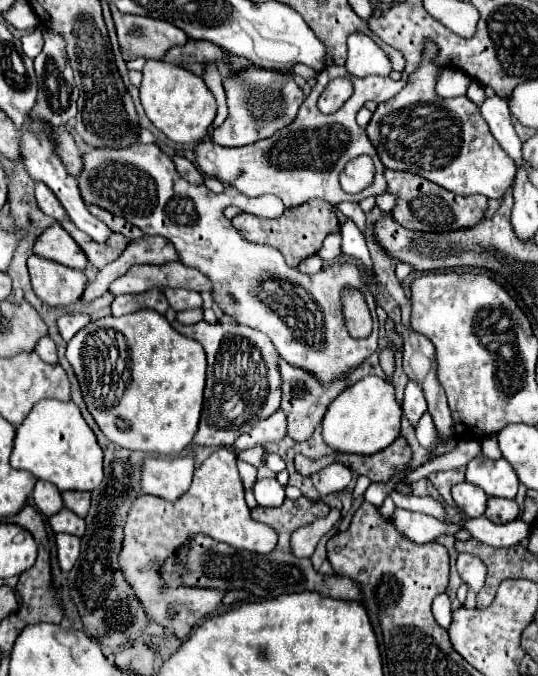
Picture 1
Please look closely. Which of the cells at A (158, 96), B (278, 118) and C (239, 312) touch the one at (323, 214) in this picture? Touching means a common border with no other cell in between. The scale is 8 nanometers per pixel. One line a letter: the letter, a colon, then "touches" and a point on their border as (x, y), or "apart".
A: apart
B: apart
C: touches (261, 243)

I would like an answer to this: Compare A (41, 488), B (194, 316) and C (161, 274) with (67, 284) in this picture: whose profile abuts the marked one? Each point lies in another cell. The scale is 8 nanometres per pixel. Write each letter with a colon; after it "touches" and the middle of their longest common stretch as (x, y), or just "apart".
A: apart
B: apart
C: apart

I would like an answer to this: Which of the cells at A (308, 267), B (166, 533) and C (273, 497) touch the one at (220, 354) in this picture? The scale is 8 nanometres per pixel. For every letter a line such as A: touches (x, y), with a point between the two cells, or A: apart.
A: apart
B: touches (248, 431)
C: apart

